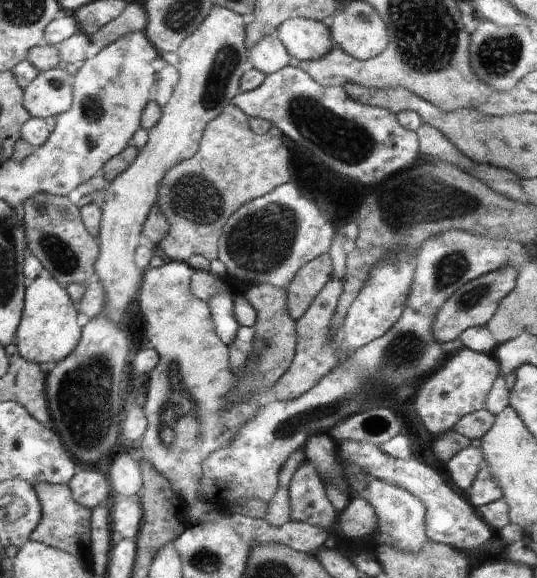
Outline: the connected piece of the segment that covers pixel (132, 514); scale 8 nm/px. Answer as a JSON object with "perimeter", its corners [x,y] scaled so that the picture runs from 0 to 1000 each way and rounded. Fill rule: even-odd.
{"perimeter":[[[210,858],[201,875],[212,931],[251,933],[266,905],[266,881],[259,863]]]}

